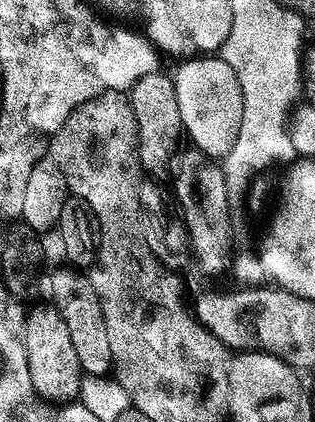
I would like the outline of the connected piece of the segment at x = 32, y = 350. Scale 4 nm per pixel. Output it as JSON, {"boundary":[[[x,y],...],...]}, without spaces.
{"boundary":[[[51,304],[36,306],[24,315],[24,352],[26,364],[30,372],[30,384],[43,401],[49,404],[63,404],[75,399],[82,385],[82,371],[78,352],[74,352],[74,344],[70,340],[70,332],[66,329],[66,320]]]}

